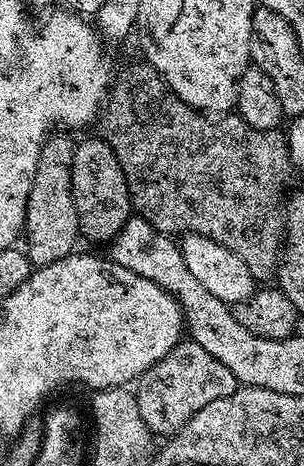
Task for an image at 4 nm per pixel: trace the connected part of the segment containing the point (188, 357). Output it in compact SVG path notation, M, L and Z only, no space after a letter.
M185 339L137 378L135 400L139 415L143 415L143 423L147 423L150 433L172 435L179 432L199 411L203 411L207 403L227 399L227 395L234 393L238 387L237 377L231 375L231 371L227 371L215 355L207 355L199 343Z

